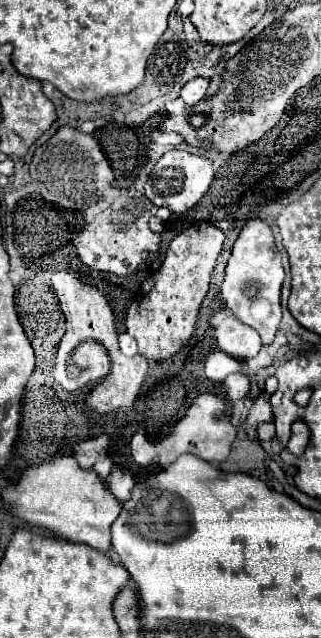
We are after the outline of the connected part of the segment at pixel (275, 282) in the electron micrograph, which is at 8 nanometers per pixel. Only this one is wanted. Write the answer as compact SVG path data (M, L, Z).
M250 218L244 224L238 240L234 242L230 260L226 264L226 276L224 276L220 292L226 302L226 308L230 308L234 312L234 316L240 318L244 324L248 324L260 332L264 346L272 344L274 334L280 324L280 318L282 318L282 306L280 306L282 282L284 282L282 256L274 246L272 230L260 218Z

